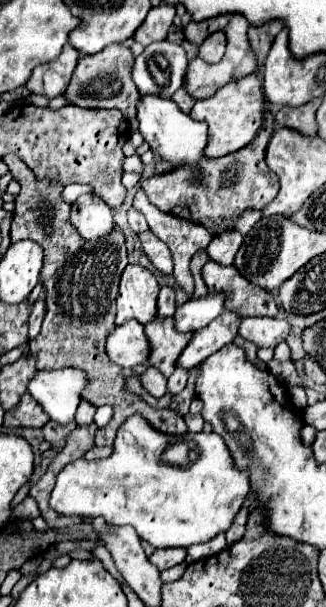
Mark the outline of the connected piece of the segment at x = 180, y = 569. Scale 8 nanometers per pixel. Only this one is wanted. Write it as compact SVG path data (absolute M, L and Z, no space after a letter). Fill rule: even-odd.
M186 561L184 563L180 563L180 565L176 565L176 567L172 567L172 569L164 569L162 573L160 573L160 579L162 579L162 583L170 583L170 581L176 581L182 573L184 573L184 569L186 569Z

